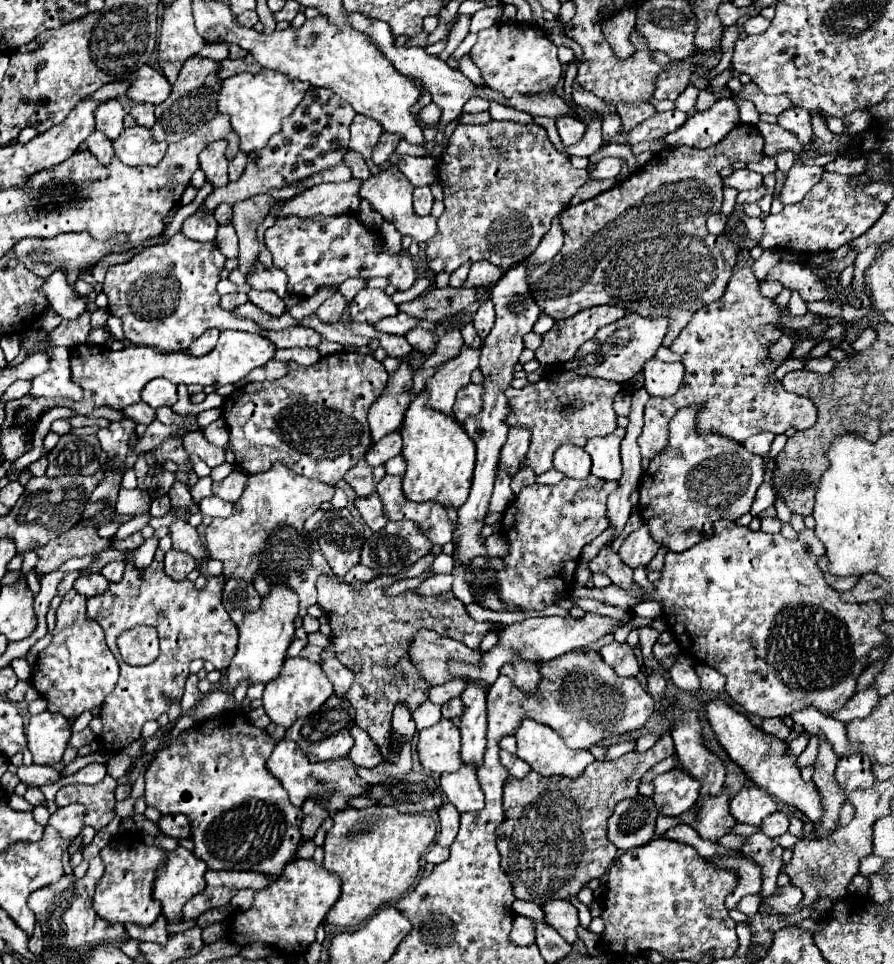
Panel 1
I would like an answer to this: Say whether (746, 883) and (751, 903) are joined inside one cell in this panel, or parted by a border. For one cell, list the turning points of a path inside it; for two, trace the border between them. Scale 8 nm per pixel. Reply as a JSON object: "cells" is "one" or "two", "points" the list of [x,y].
{"cells":"two","points":[[737,909],[737,904],[739,904],[739,902],[745,896],[755,894],[760,895]]}

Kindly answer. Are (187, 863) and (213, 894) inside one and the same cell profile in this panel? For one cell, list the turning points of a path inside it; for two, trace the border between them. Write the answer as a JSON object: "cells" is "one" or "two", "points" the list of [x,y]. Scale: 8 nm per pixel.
{"cells":"two","points":[[181,921],[181,912],[185,904],[192,900],[193,896],[196,896],[205,889],[204,875],[208,869]]}

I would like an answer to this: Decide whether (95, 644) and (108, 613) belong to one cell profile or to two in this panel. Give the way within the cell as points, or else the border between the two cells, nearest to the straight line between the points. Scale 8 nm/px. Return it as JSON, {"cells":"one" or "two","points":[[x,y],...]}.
{"cells":"two","points":[[87,598],[88,617],[91,620],[96,620],[101,625],[101,628],[103,628],[107,646],[120,664],[120,676]]}

